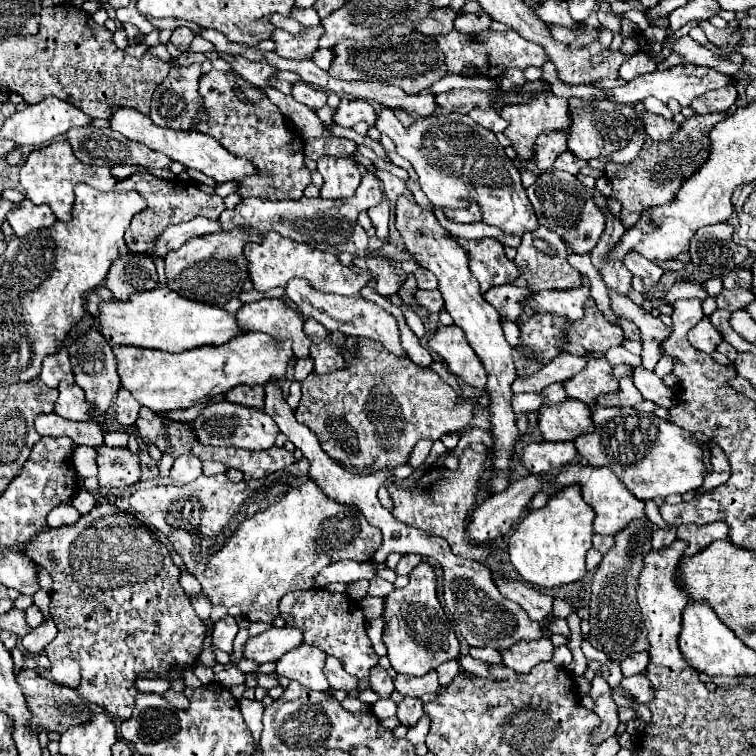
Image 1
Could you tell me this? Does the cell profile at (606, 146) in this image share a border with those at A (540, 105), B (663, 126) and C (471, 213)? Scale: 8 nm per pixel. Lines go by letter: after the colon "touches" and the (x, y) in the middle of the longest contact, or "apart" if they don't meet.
A: touches (570, 114)
B: touches (634, 114)
C: apart

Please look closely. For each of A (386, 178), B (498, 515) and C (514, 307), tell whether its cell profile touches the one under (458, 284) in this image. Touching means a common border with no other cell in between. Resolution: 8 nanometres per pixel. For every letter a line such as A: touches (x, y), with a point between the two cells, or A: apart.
A: touches (405, 197)
B: touches (503, 490)
C: touches (493, 307)

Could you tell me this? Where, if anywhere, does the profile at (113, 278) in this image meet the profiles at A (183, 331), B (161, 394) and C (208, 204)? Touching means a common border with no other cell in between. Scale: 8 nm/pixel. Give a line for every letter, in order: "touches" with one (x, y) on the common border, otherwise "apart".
A: touches (133, 294)
B: apart
C: touches (135, 252)

